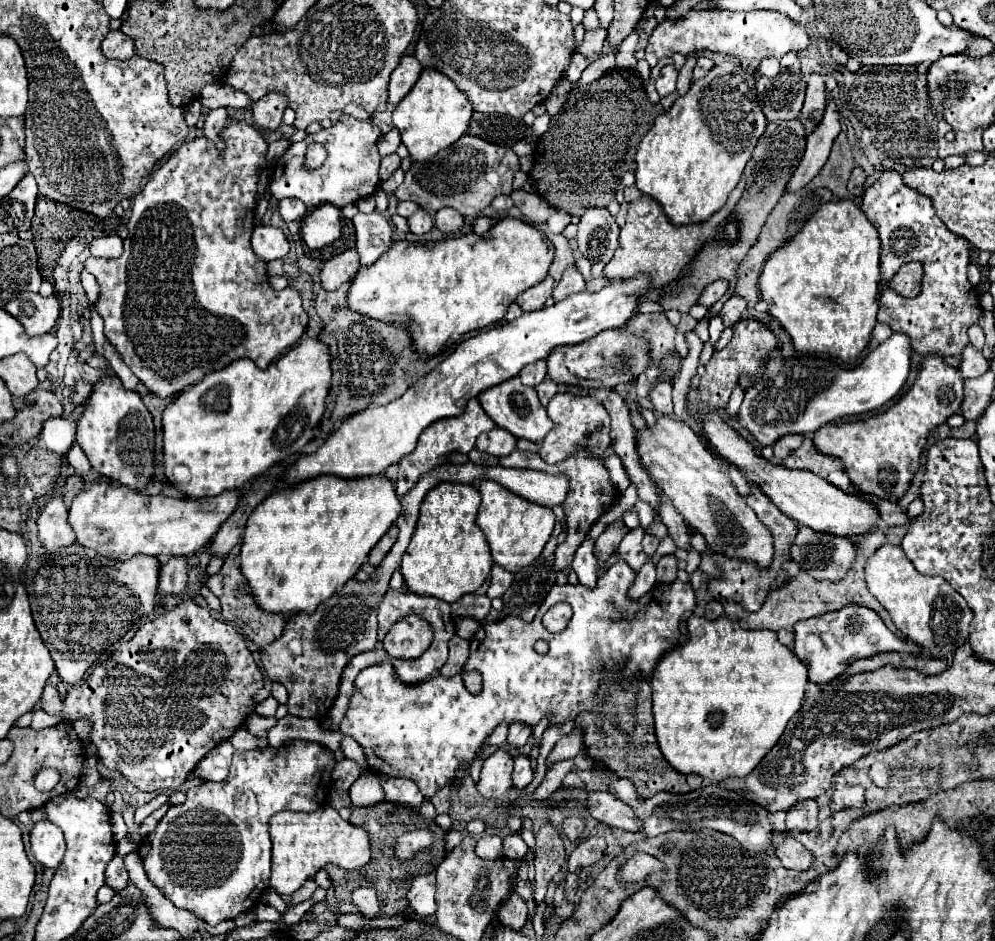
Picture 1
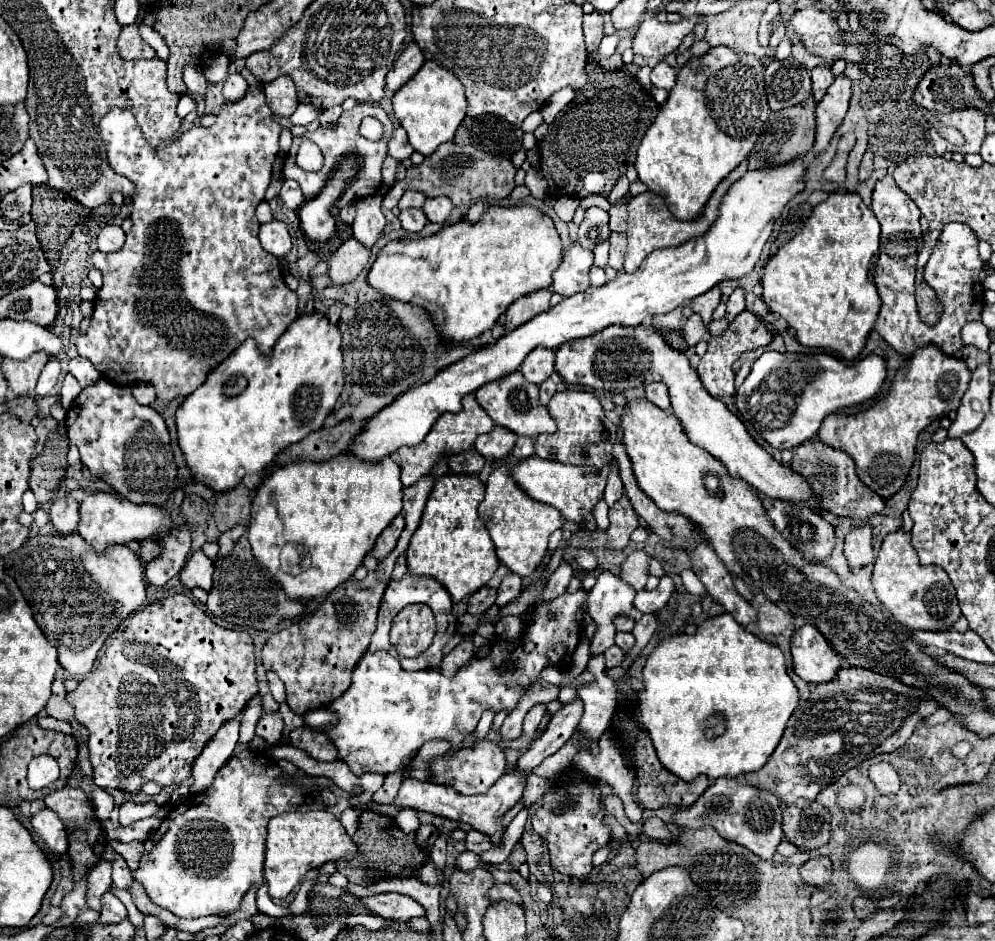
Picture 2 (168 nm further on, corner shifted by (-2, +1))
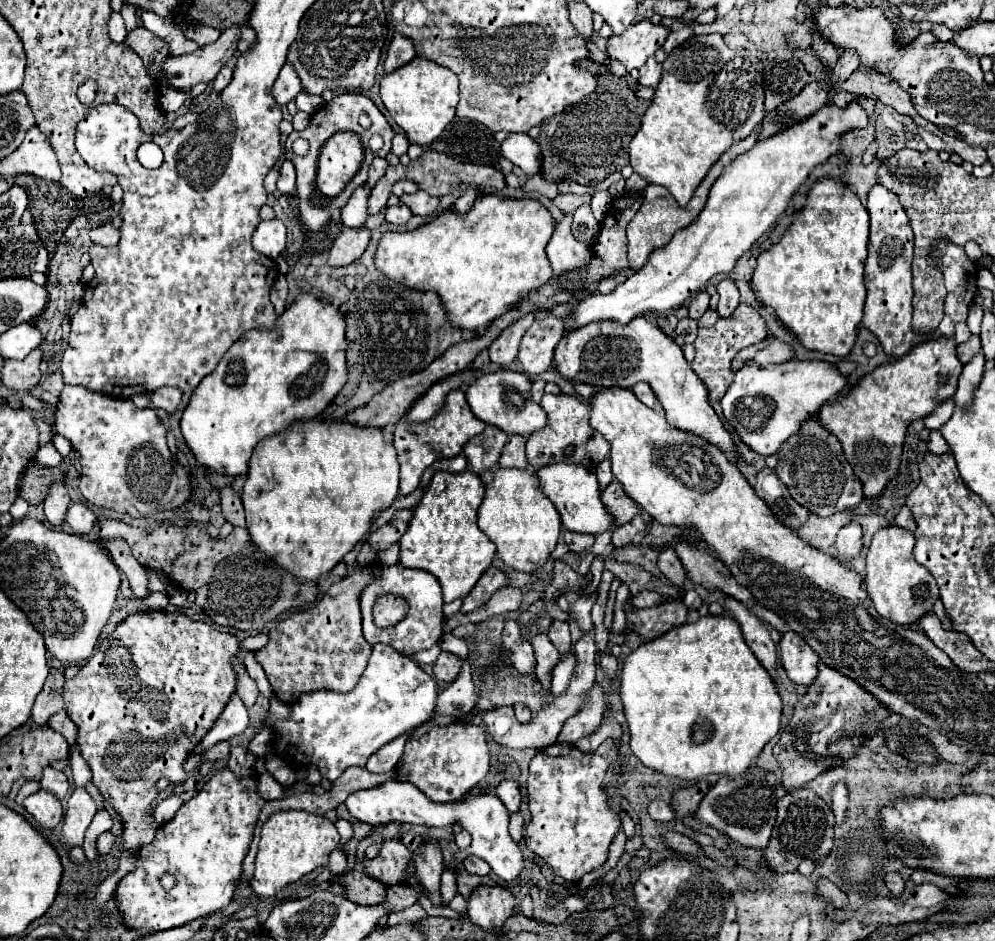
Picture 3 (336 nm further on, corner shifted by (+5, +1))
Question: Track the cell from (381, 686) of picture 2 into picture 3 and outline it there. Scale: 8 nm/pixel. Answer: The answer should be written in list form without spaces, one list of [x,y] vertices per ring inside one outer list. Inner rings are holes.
[[[375,644],[367,668],[351,692],[337,694],[331,690],[317,690],[313,694],[303,694],[293,704],[293,712],[289,720],[279,720],[273,714],[267,714],[265,724],[277,730],[275,752],[289,766],[297,768],[297,766],[309,766],[309,762],[313,762],[317,764],[317,768],[325,778],[337,780],[349,766],[365,766],[367,758],[375,754],[381,746],[393,742],[399,736],[413,732],[417,726],[431,720],[435,716],[437,696],[439,696],[437,682],[427,672],[423,672],[415,660],[397,654],[397,650],[393,650],[391,646]]]

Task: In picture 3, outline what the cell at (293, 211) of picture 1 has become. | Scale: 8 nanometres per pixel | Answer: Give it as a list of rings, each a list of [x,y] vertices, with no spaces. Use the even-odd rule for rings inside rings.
[[[285,160],[281,164],[279,170],[279,180],[277,180],[277,190],[281,194],[293,194],[295,192],[295,168],[289,160]]]

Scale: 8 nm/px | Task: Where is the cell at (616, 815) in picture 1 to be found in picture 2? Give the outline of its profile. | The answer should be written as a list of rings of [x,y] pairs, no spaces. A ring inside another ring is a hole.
[[[658,818],[646,820],[644,832],[646,832],[646,836],[650,836],[652,840],[662,840],[662,842],[676,842],[676,840],[678,840],[676,834],[672,834],[672,832],[666,828],[666,824],[664,824],[662,820],[658,820]]]

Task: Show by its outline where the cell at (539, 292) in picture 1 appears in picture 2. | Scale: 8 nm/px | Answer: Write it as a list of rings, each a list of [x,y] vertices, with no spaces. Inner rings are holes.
[[[538,290],[534,294],[528,294],[520,300],[516,300],[508,310],[506,310],[506,334],[516,330],[518,326],[526,324],[532,320],[536,314],[542,314],[550,308],[550,290]]]

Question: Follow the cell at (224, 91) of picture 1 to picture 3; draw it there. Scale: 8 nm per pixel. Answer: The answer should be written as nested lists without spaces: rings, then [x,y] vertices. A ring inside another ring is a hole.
[[[225,66],[225,68],[215,76],[215,80],[213,80],[213,90],[215,90],[215,92],[221,92],[229,82],[231,82],[231,68]]]

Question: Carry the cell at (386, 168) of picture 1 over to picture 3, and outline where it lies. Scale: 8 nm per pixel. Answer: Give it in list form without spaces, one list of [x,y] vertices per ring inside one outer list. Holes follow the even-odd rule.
[[[375,158],[373,162],[371,162],[371,166],[369,166],[369,180],[367,180],[367,186],[369,188],[373,188],[375,184],[377,184],[377,180],[385,174],[385,170],[387,170],[387,160],[383,160],[383,158]]]

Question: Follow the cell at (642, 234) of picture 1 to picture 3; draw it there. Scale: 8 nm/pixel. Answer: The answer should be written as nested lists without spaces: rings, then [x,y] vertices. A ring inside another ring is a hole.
[[[755,128],[753,134],[747,136],[745,140],[733,144],[733,146],[719,158],[719,162],[707,172],[707,176],[703,178],[703,182],[699,184],[697,192],[693,194],[693,198],[689,200],[687,206],[679,206],[679,204],[675,202],[675,198],[671,196],[671,192],[665,190],[665,188],[661,188],[661,186],[649,184],[649,186],[645,188],[643,204],[641,204],[641,208],[637,210],[637,214],[633,216],[633,220],[631,220],[629,226],[627,226],[627,238],[629,238],[629,254],[627,254],[627,258],[629,258],[629,268],[631,268],[631,270],[639,270],[639,268],[647,262],[647,256],[649,256],[655,248],[665,246],[677,230],[687,228],[687,226],[699,216],[701,208],[705,206],[705,202],[707,202],[707,198],[709,198],[709,190],[711,190],[713,182],[721,176],[721,172],[725,170],[725,166],[729,166],[729,162],[733,162],[733,158],[737,158],[739,154],[743,154],[743,152],[747,152],[747,150],[751,150],[751,148],[755,146],[757,134],[759,134],[759,128]]]

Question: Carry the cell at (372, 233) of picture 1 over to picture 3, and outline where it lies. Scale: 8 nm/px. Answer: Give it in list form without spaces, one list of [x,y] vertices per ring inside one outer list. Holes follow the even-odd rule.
[[[361,186],[353,192],[349,202],[341,210],[341,220],[347,228],[363,228],[365,220],[369,216],[369,186]]]

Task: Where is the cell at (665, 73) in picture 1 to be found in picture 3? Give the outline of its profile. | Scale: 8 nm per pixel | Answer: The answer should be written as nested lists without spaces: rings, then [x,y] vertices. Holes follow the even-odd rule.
[[[651,56],[641,68],[639,68],[639,84],[643,84],[643,86],[651,86],[651,88],[657,88],[657,84],[659,84],[659,80],[661,80],[661,72],[663,72],[663,68],[661,68],[661,64]]]

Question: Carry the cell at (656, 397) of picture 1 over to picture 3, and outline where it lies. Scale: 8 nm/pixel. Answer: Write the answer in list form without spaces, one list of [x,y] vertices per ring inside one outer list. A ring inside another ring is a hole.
[[[647,382],[635,384],[635,386],[633,386],[633,392],[635,392],[635,396],[637,396],[645,406],[649,406],[649,408],[653,408],[653,410],[659,408],[659,400],[657,400],[653,388],[651,388]]]

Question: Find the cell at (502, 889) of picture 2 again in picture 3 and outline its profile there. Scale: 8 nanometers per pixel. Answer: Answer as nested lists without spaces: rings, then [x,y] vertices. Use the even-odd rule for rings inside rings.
[[[457,870],[457,886],[459,886],[459,894],[469,900],[469,896],[473,894],[473,890],[477,886],[485,884],[485,876],[475,876],[475,874],[469,874],[467,870]]]

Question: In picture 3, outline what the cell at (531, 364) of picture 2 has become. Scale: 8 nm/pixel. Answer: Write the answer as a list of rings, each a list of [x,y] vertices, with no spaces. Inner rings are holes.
[[[545,314],[533,322],[533,326],[525,332],[517,354],[525,374],[539,376],[551,366],[553,350],[561,340],[563,330],[563,322],[553,314]]]

